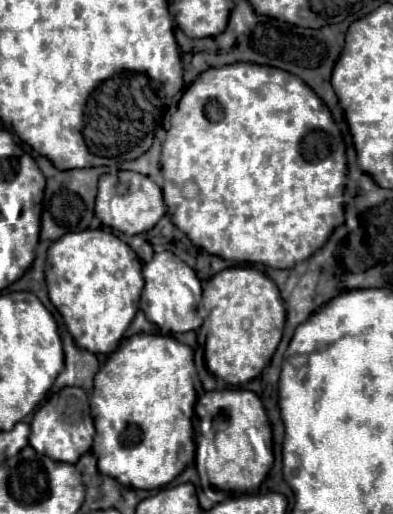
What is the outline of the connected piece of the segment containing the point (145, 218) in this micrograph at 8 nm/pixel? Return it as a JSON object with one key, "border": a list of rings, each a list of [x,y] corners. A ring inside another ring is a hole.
{"border":[[[116,172],[104,174],[98,182],[98,198],[96,198],[96,216],[112,230],[120,230],[128,236],[148,232],[156,226],[156,222],[166,214],[166,206],[162,200],[162,190],[148,176],[138,172]]]}

